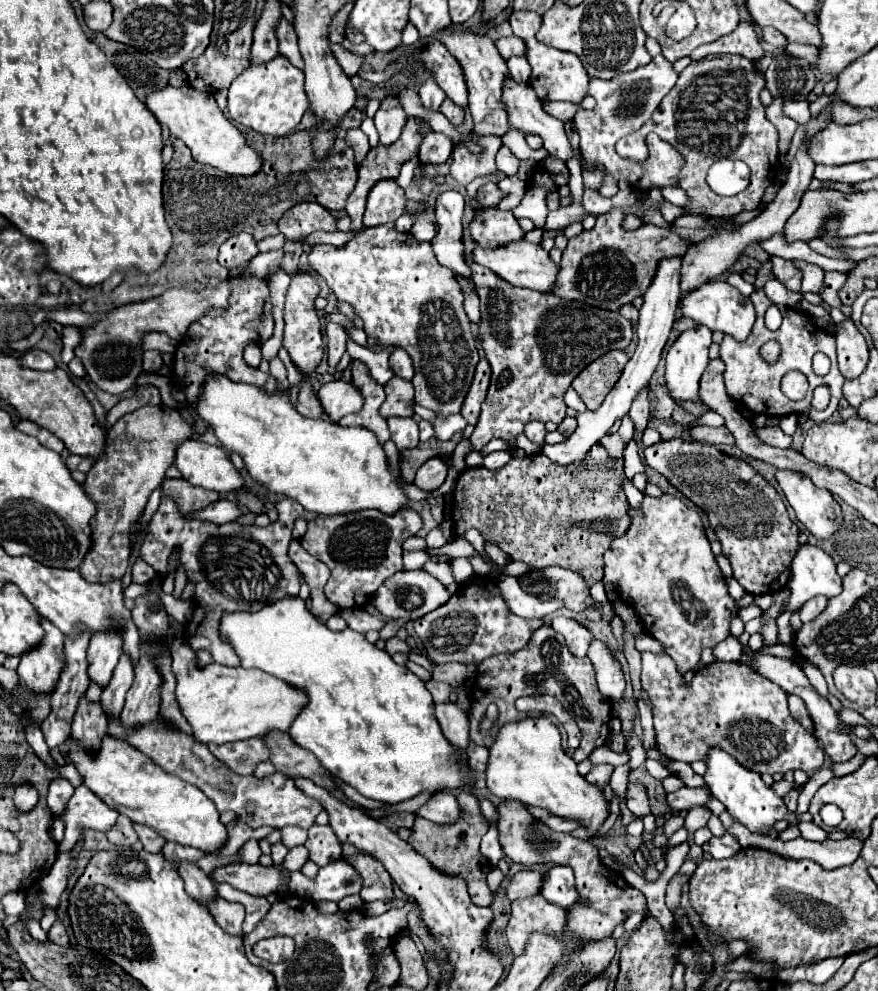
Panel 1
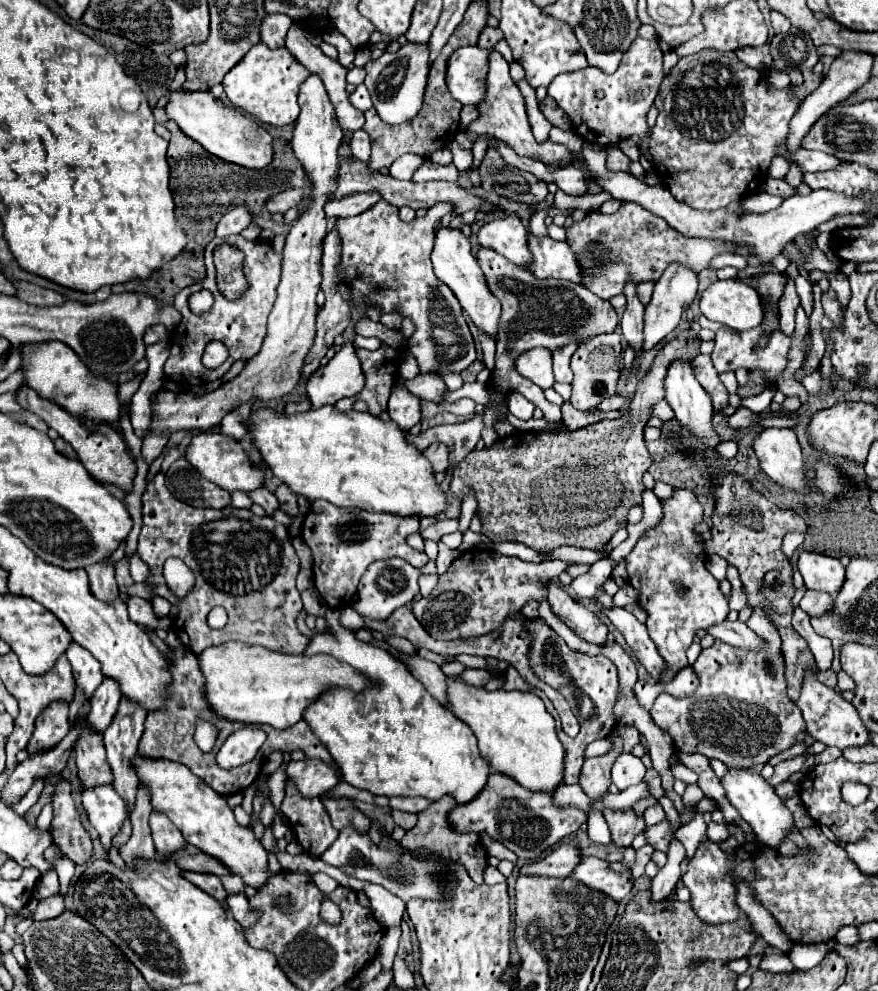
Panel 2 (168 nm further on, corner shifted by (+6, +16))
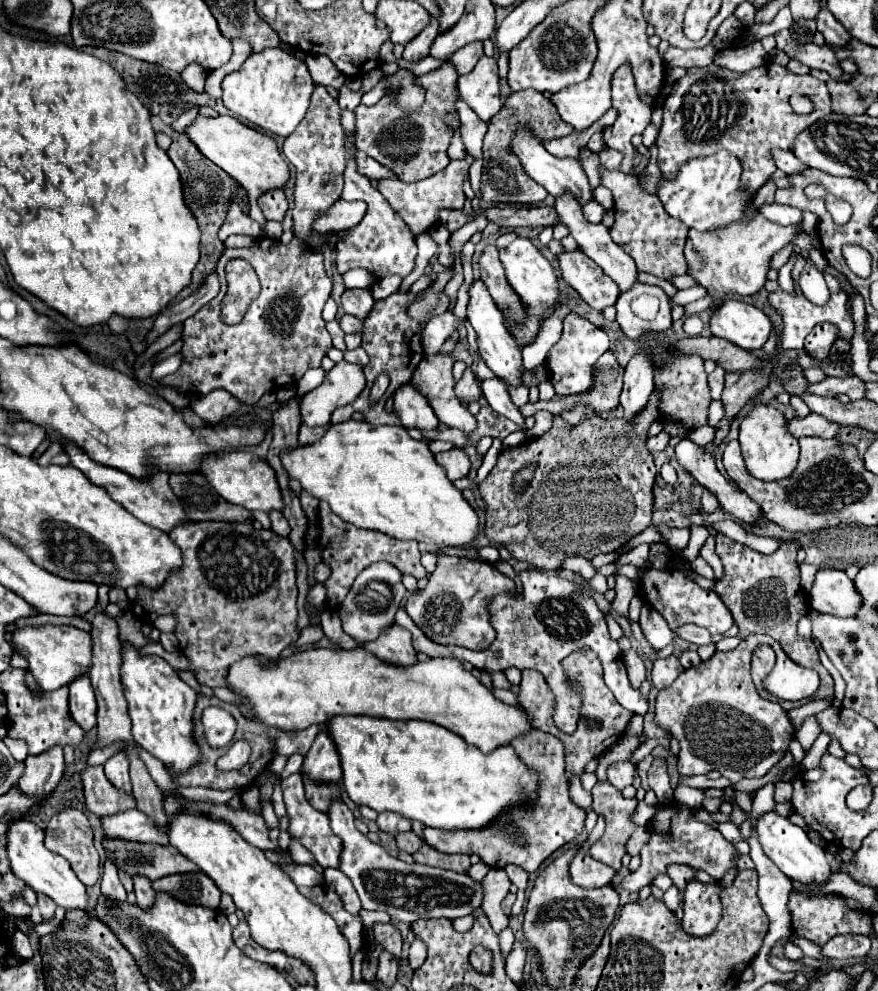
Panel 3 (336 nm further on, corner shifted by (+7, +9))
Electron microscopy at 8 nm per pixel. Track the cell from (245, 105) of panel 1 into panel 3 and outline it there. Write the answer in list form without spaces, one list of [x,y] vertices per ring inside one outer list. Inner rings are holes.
[[[263,49],[259,53],[251,53],[241,69],[229,73],[221,83],[223,103],[231,113],[271,135],[281,137],[287,137],[297,129],[309,107],[313,87],[315,83],[305,61],[283,49]]]

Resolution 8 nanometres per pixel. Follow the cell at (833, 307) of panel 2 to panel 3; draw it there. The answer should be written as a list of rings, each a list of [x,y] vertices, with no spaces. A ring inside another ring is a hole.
[[[807,263],[807,267],[803,269],[801,273],[801,279],[799,279],[799,289],[803,291],[803,295],[807,299],[811,299],[811,303],[815,305],[823,305],[827,303],[829,299],[829,289],[825,285],[825,279],[823,279],[823,273],[819,273],[811,263]]]

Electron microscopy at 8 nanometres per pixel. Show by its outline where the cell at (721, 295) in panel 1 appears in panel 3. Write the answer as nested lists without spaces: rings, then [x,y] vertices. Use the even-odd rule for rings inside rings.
[[[727,299],[711,315],[711,333],[743,349],[761,349],[771,335],[769,317],[751,303]]]

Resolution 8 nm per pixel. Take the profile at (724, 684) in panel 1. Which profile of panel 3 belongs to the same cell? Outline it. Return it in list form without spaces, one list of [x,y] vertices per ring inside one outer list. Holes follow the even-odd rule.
[[[749,635],[747,639],[739,643],[737,649],[725,651],[725,653],[715,651],[711,659],[701,661],[697,667],[685,669],[675,679],[675,683],[669,689],[659,691],[655,699],[655,725],[665,729],[669,735],[673,735],[681,745],[681,751],[677,755],[679,757],[677,769],[681,775],[705,775],[715,769],[723,777],[727,777],[731,783],[737,783],[749,777],[763,777],[785,755],[795,729],[789,721],[787,711],[781,705],[771,703],[757,693],[753,679],[751,679],[751,665],[747,665],[751,663],[751,655],[759,643],[767,643],[773,647],[773,651],[777,653],[777,667],[795,667],[795,673],[803,673],[803,677],[805,675],[817,677],[815,671],[803,669],[791,663],[791,659],[783,653],[779,643],[767,635]]]

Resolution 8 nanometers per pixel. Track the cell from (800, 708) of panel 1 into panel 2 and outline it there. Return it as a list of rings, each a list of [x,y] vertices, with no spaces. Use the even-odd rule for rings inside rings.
[[[736,474],[720,476],[720,486],[716,486],[716,510],[712,514],[712,538],[704,542],[706,554],[718,554],[728,564],[738,568],[740,580],[744,584],[744,592],[748,596],[748,606],[764,608],[776,626],[782,638],[782,652],[786,660],[786,680],[788,680],[788,698],[792,702],[798,700],[806,670],[816,672],[816,678],[826,686],[836,686],[836,672],[826,670],[818,674],[814,656],[808,648],[808,642],[792,628],[792,596],[796,592],[792,584],[792,566],[784,552],[780,550],[782,540],[788,532],[806,532],[806,522],[794,514],[792,510],[780,510],[772,502],[768,502],[760,492],[756,492],[746,480]],[[768,570],[778,570],[774,584],[762,586]]]

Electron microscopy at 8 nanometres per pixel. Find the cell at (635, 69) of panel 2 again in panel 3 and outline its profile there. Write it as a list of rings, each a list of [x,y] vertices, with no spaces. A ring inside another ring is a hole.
[[[625,63],[625,65],[621,65],[621,67],[615,71],[615,75],[613,75],[613,79],[611,79],[611,99],[613,99],[613,107],[617,109],[617,119],[615,119],[615,123],[613,123],[611,127],[605,127],[605,129],[603,129],[603,141],[605,141],[605,143],[609,141],[609,147],[611,147],[611,149],[617,149],[617,151],[623,153],[624,158],[619,171],[629,173],[631,167],[633,167],[631,155],[633,155],[633,151],[635,151],[635,147],[631,145],[631,137],[633,137],[635,133],[643,133],[643,129],[651,123],[651,109],[653,109],[649,103],[645,103],[645,101],[639,97],[637,85],[635,85],[635,77],[631,75],[631,65]]]

